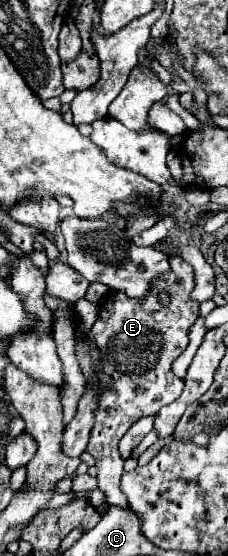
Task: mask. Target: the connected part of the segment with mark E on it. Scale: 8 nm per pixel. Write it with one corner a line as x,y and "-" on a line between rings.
170,256
170,274
156,276
152,279
152,289
156,293
161,291
170,291
170,306
162,306
156,304
156,308
152,306
152,294
150,298
146,298
146,302
138,302
136,298
128,298
124,292
110,292
108,298
104,300
104,304
98,310
98,318
90,330
90,340
94,342
94,346
100,350
100,366
102,366
102,386
104,386
104,394
100,396
98,402
98,410
96,410
96,422
92,428
92,436
88,442
86,452
92,454
92,458
96,460
96,468
98,468
98,488
106,494
106,504
108,506
122,506
128,508
126,496
120,490
120,476
124,474
124,458
118,452
118,444
122,440
122,436
130,430
130,426
142,418
142,416
152,416
156,414
162,406
174,402
180,392
184,382
180,378
176,378
172,374
172,362
184,352
184,348
188,346
188,332
192,328
192,324
200,318
198,312
198,302
190,300
190,288
194,286
194,270
188,262
184,262
180,256

